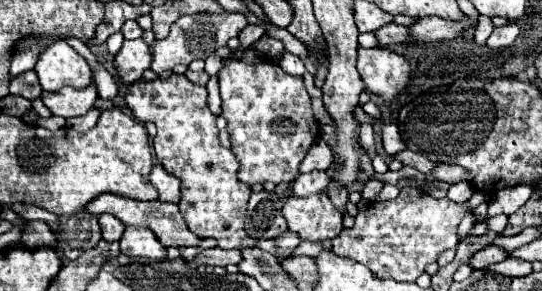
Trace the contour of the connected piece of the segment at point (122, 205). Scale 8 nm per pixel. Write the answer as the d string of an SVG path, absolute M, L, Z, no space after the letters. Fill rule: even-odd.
M106 193L96 197L94 201L90 201L90 205L86 205L86 211L100 215L100 213L110 213L114 217L118 217L124 225L140 225L140 227L148 227L152 233L156 233L158 241L164 247L184 247L184 245L200 245L200 237L196 233L190 233L184 217L180 215L180 209L176 203L162 203L162 201L136 201L136 199L128 199L128 197L120 197L114 193Z

